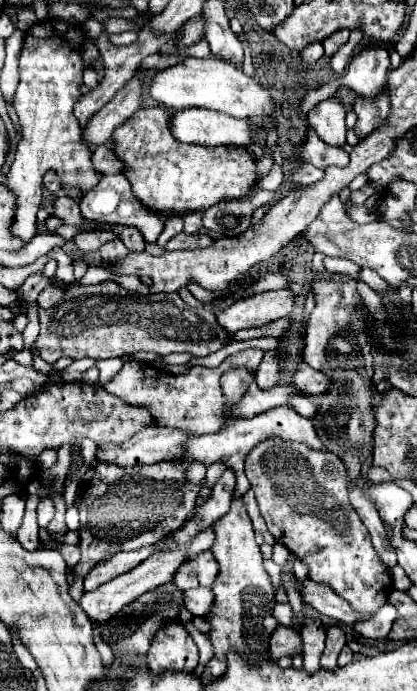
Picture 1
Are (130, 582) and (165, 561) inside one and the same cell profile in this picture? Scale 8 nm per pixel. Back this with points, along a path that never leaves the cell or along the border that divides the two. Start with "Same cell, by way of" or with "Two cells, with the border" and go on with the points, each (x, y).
Same cell, by way of (134, 577)

